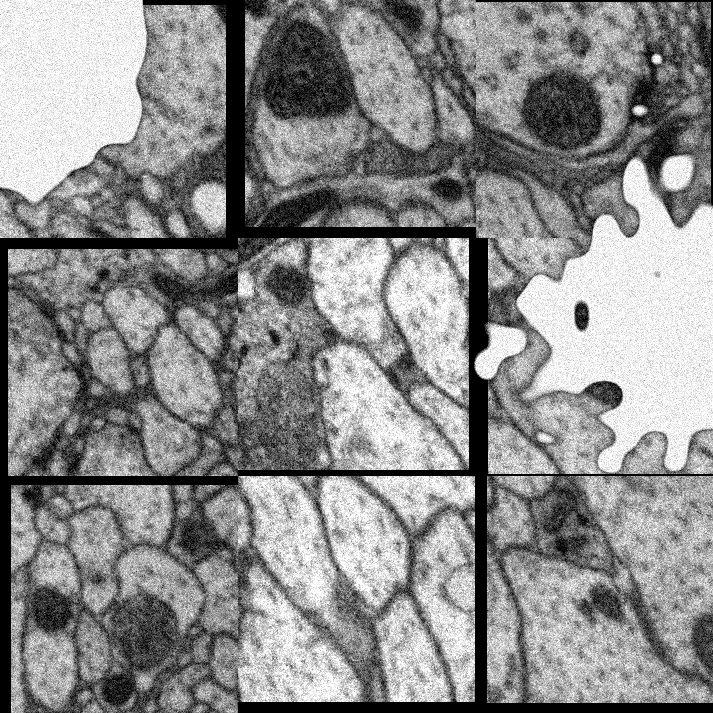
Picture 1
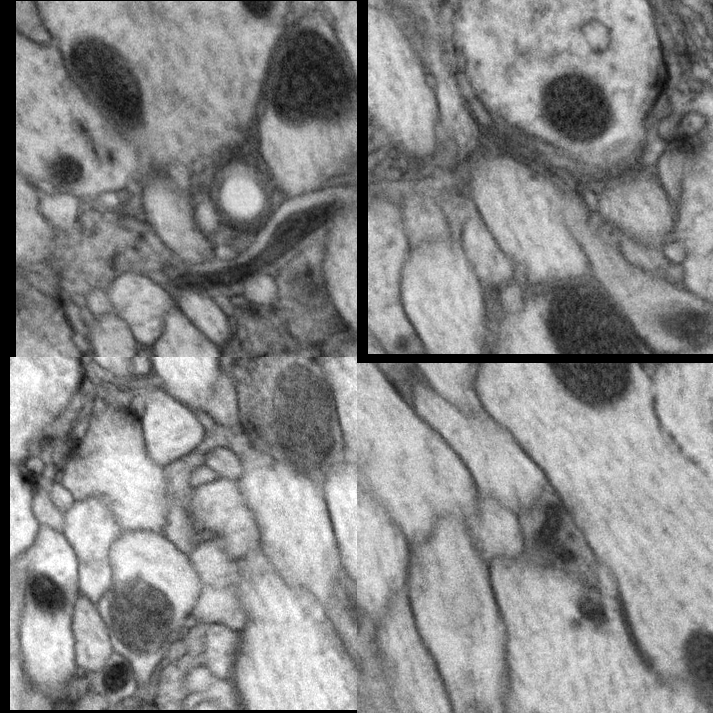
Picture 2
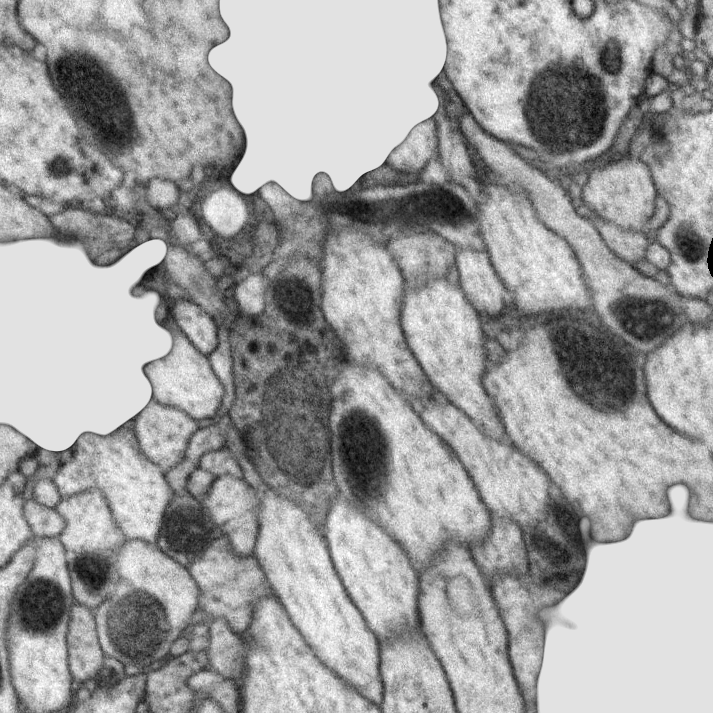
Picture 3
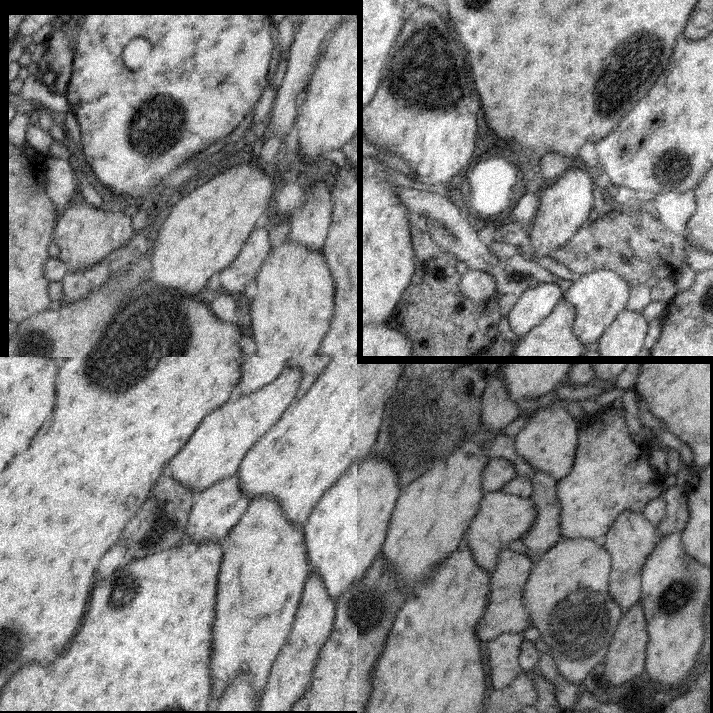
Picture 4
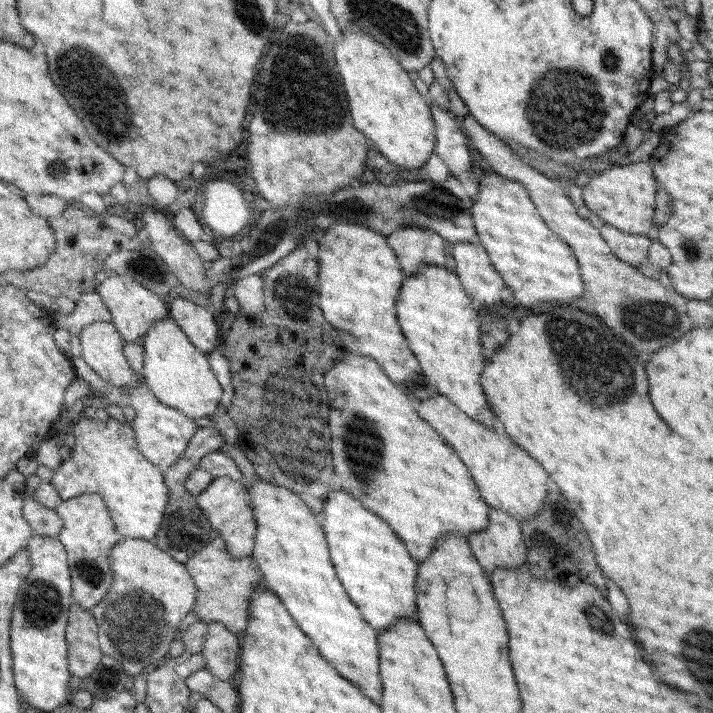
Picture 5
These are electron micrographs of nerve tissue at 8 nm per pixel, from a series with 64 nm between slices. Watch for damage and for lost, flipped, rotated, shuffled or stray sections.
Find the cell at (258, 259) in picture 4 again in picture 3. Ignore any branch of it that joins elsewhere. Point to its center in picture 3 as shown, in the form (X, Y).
(478, 280)

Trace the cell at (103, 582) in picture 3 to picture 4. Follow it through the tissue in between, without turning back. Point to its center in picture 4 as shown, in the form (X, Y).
(628, 540)

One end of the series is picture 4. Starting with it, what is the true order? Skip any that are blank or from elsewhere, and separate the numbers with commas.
4, 2, 1, 5, 3

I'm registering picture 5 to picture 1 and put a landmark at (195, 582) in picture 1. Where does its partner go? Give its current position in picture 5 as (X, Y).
(184, 573)

